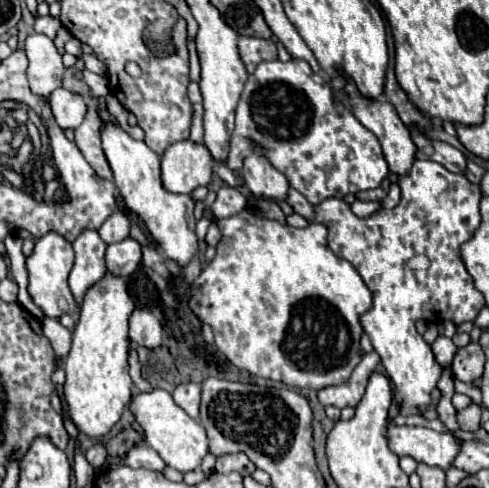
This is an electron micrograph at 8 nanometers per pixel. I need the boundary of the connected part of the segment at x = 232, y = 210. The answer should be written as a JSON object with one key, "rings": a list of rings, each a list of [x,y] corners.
{"rings":[[[223,186],[217,190],[217,200],[211,210],[213,210],[213,216],[219,220],[241,212],[245,206],[247,206],[247,198],[237,188]]]}

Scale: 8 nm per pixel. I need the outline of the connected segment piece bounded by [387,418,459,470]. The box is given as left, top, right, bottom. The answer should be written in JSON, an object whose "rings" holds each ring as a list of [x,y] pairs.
{"rings":[[[387,418],[387,440],[397,456],[411,456],[417,462],[447,470],[459,452],[459,444],[451,434],[441,434],[431,428],[397,426]]]}

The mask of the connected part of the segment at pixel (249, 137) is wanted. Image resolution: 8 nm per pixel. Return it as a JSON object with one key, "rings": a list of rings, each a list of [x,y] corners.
{"rings":[[[289,60],[289,62],[261,62],[257,70],[249,76],[245,90],[239,98],[235,134],[231,138],[231,150],[225,166],[239,172],[243,166],[243,158],[253,152],[253,146],[261,144],[269,162],[285,174],[289,184],[299,190],[311,204],[319,204],[325,198],[343,198],[347,192],[357,194],[361,190],[377,188],[381,180],[389,174],[387,162],[383,158],[383,150],[375,134],[371,134],[353,112],[335,98],[333,88],[327,80],[311,70],[305,60]]]}

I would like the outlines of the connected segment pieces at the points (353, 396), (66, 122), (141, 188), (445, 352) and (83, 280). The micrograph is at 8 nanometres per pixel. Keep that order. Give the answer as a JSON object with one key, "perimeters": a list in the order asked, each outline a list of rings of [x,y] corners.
{"perimeters":[[[[377,352],[365,354],[365,358],[359,362],[359,366],[353,370],[351,378],[345,384],[327,386],[327,388],[321,388],[317,392],[319,402],[323,406],[335,406],[335,408],[351,406],[351,408],[355,408],[361,402],[361,396],[363,396],[367,380],[369,380],[369,374],[375,370],[379,360],[381,358],[379,358]]],[[[57,88],[51,94],[49,104],[51,104],[51,110],[53,110],[53,118],[55,118],[55,122],[61,130],[67,130],[67,128],[75,130],[87,114],[85,100],[79,94],[73,94],[65,88]]],[[[103,118],[101,124],[103,124],[101,130],[103,152],[109,160],[115,184],[125,200],[125,206],[145,222],[147,230],[151,232],[153,240],[163,248],[163,252],[177,264],[185,266],[197,252],[197,238],[193,232],[195,202],[191,200],[189,194],[171,194],[163,188],[159,174],[159,156],[145,142],[131,138],[119,124],[105,122]]],[[[439,336],[431,344],[431,348],[433,348],[433,356],[439,362],[439,366],[449,366],[451,360],[453,360],[453,356],[455,356],[455,350],[457,350],[455,344],[453,344],[453,340],[445,338],[445,336]]],[[[85,230],[73,242],[73,250],[75,250],[75,264],[69,274],[69,290],[77,306],[81,306],[87,290],[97,282],[101,282],[105,276],[103,258],[105,258],[107,244],[99,238],[95,230]]]]}

